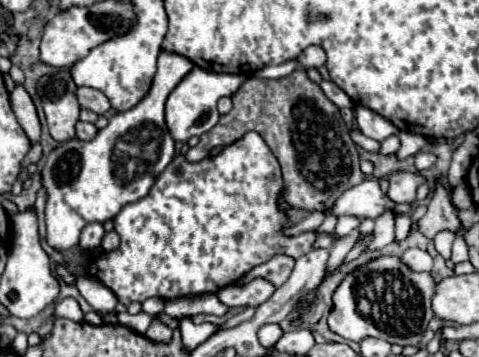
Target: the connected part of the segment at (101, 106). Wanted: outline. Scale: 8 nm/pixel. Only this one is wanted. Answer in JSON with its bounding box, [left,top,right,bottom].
[76,87,110,115]

